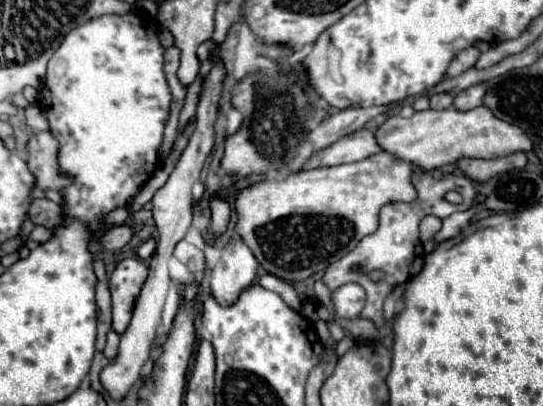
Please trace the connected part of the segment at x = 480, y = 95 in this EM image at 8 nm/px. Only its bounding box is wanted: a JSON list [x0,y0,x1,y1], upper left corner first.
[454,85,486,111]

